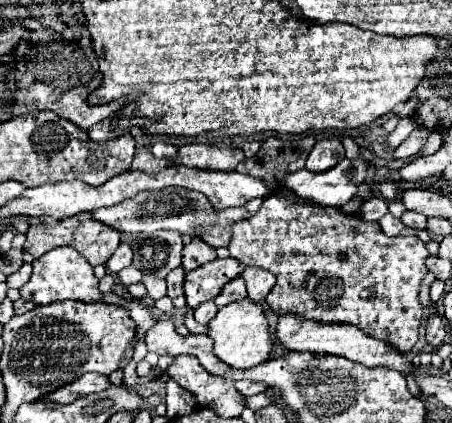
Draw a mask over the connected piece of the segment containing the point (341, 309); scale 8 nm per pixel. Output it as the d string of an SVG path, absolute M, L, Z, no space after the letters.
M276 193L276 195L270 195L264 199L260 211L256 215L252 215L250 219L244 219L240 223L234 223L232 227L232 241L230 241L230 257L238 259L240 263L244 265L258 265L262 269L268 269L270 273L276 275L276 285L274 289L266 295L266 303L270 305L270 309L274 313L296 313L300 317L306 317L306 319L316 319L316 321L322 321L322 323L350 323L350 325L356 325L360 327L364 333L376 337L376 339L382 339L382 341L388 341L390 345L398 347L400 351L410 351L414 347L414 343L418 341L418 327L420 327L420 321L422 321L422 305L418 303L418 289L420 289L420 281L424 279L424 275L428 273L426 269L426 259L428 259L428 249L426 249L426 243L420 241L418 237L386 237L382 231L380 231L380 225L376 225L376 221L364 221L360 215L350 215L350 213L344 213L336 207L314 207L314 205L298 205L294 201L288 201L288 195L284 193Z

